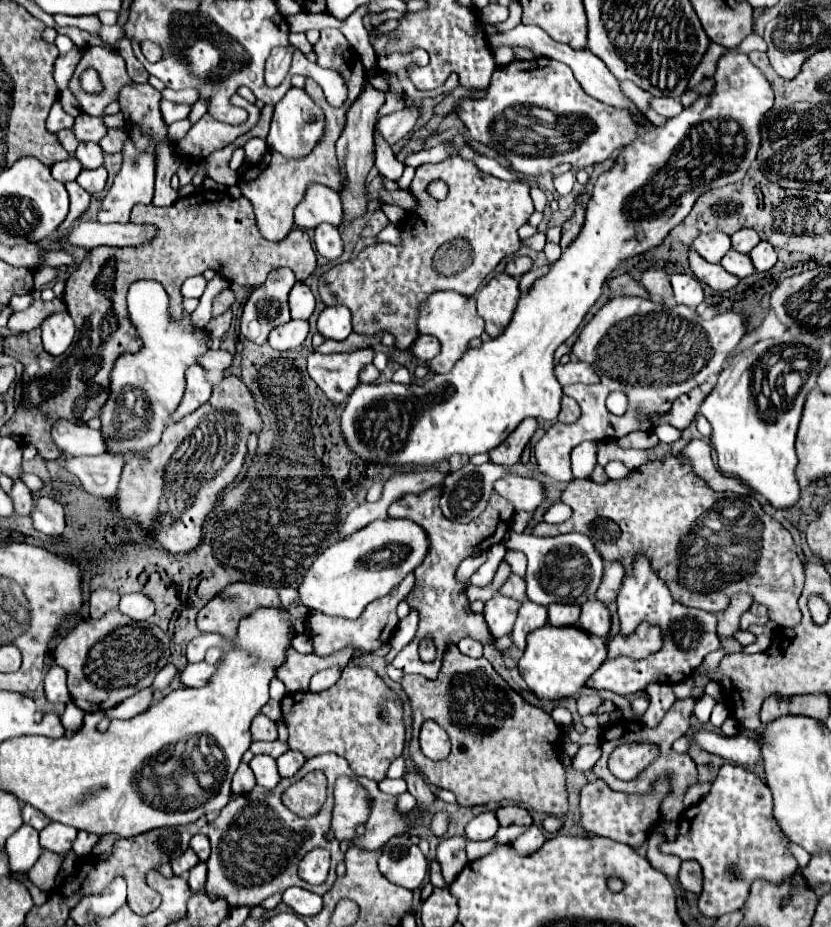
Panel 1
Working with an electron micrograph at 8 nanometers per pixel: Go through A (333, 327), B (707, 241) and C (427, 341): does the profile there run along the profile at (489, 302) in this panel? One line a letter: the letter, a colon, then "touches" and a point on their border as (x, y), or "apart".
A: apart
B: apart
C: apart

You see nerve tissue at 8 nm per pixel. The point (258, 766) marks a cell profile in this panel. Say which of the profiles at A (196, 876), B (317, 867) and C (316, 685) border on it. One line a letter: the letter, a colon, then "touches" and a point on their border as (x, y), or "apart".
A: apart
B: apart
C: apart

